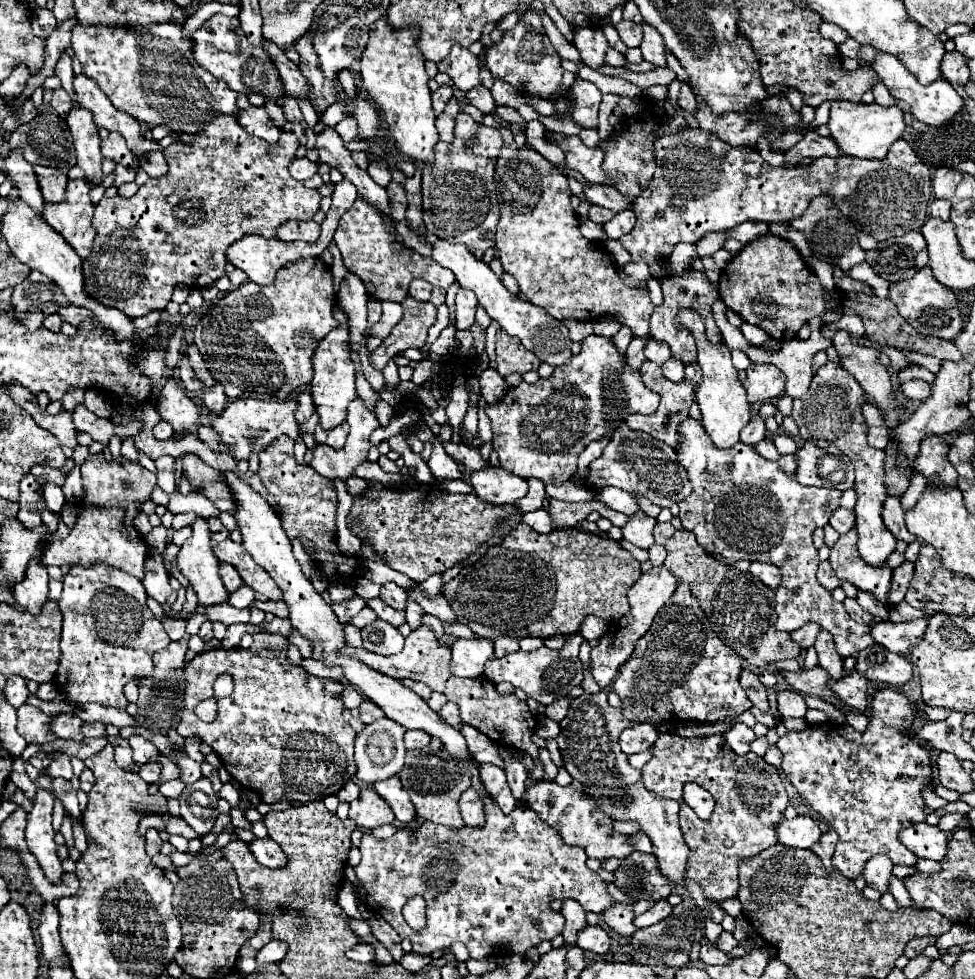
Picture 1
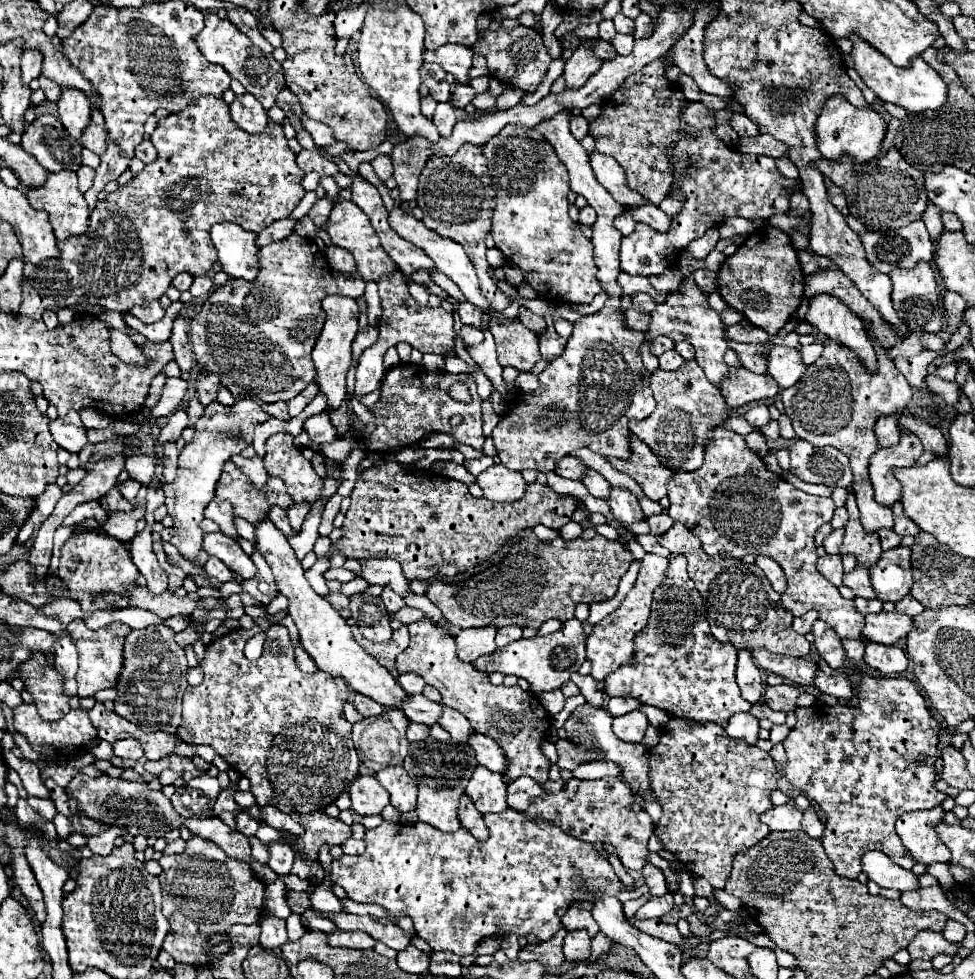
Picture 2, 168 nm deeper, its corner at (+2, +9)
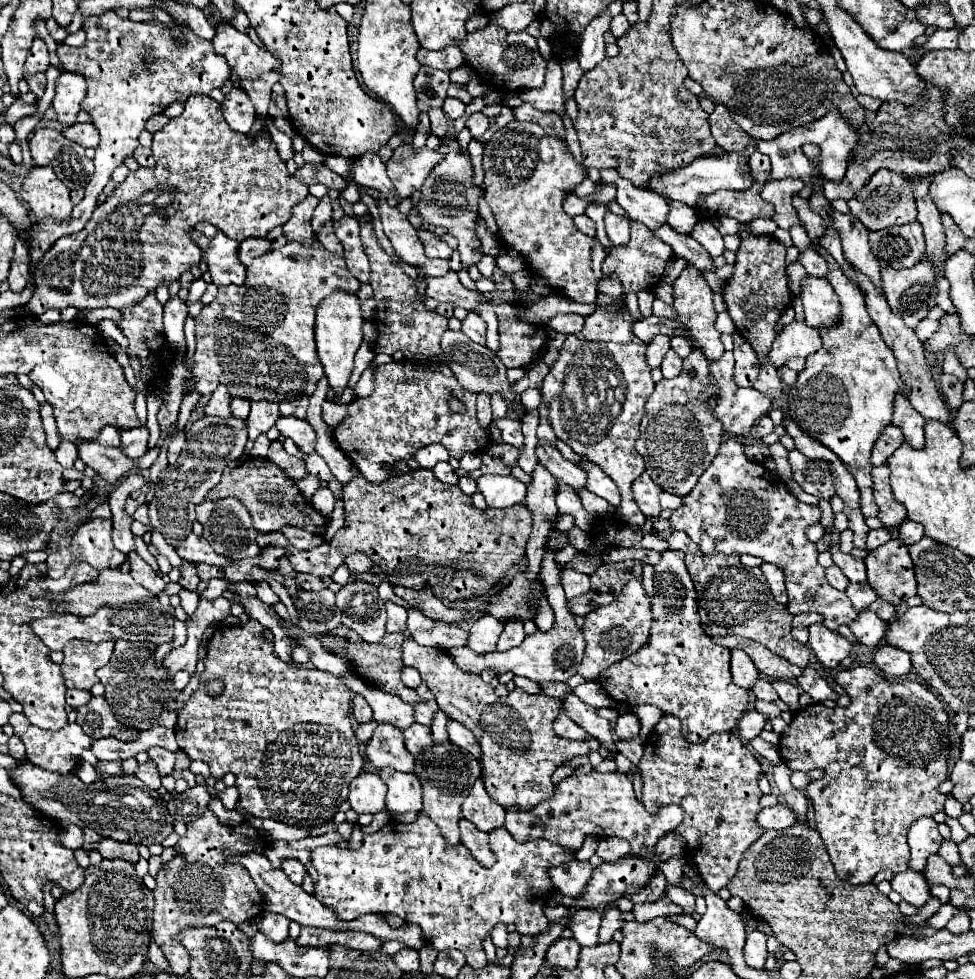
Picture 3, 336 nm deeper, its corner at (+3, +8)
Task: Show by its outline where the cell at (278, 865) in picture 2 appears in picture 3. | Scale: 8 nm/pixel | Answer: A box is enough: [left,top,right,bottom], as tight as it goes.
[280,859,306,885]

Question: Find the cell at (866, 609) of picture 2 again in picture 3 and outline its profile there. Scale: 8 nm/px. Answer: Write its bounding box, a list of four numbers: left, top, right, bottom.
[868,599,894,621]

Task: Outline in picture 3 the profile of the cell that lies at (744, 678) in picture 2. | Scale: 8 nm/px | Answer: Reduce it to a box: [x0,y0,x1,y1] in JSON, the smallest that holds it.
[730,649,758,691]

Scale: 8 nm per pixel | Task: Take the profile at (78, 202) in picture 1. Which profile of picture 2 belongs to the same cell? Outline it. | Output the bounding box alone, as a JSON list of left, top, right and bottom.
[27,170,89,240]

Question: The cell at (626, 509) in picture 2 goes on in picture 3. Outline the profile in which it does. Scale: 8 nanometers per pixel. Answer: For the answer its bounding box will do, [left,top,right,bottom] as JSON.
[582,463,620,505]

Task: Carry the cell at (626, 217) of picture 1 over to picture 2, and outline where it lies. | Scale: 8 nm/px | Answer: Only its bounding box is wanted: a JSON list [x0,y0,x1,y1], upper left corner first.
[615,214,635,236]

